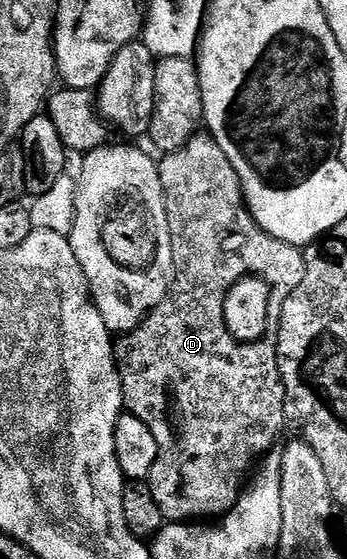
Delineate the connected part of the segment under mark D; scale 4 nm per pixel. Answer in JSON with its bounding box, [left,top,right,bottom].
[115,132,305,523]

